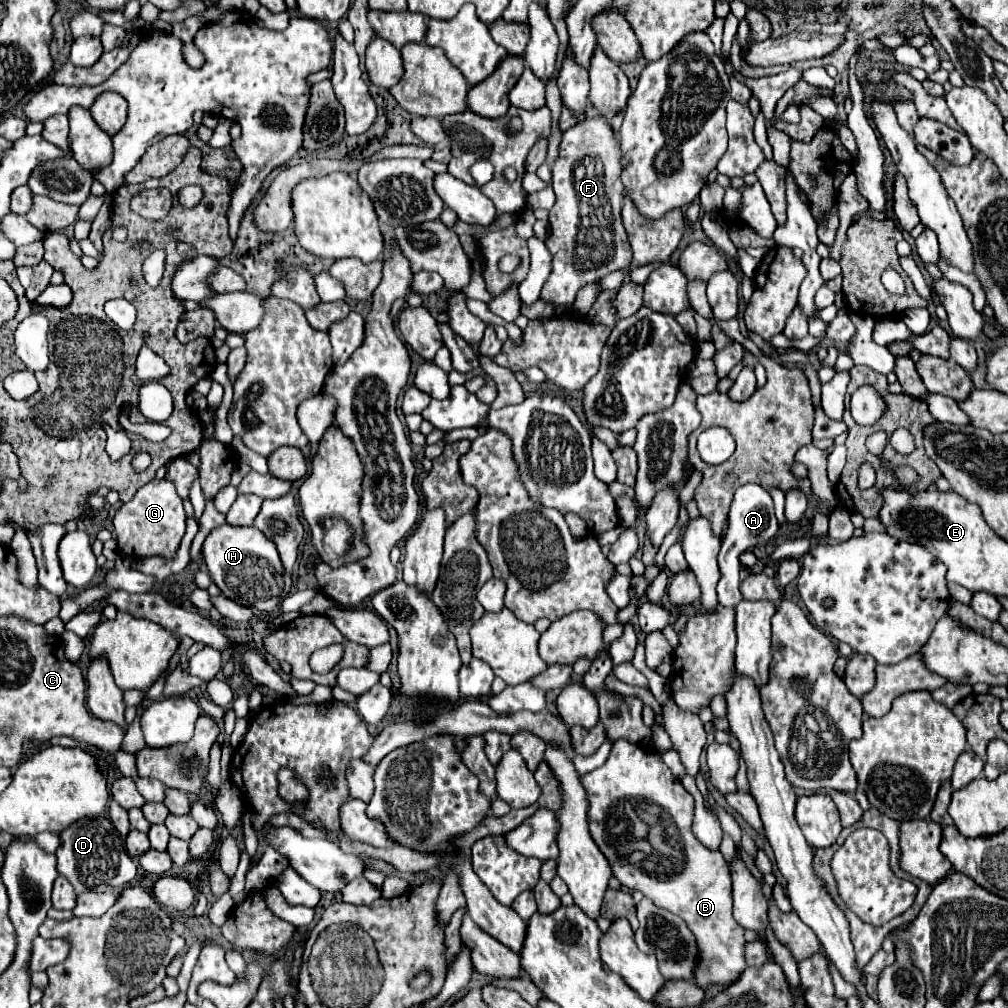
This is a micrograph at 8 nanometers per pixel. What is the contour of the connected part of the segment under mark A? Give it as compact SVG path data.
M746 483L736 489L734 501L730 507L730 525L728 531L722 539L722 551L718 555L718 565L720 565L720 581L718 581L718 603L726 607L736 607L738 601L742 599L742 593L738 593L738 583L740 583L740 555L748 549L754 549L758 545L766 545L778 535L778 521L774 517L774 503L772 497L766 489L762 489L756 483Z

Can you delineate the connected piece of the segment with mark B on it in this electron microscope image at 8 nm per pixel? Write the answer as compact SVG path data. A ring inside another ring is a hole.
M618 739L618 741L614 741L612 751L610 751L606 763L604 763L602 767L598 767L598 769L586 773L586 775L582 777L582 785L584 785L584 789L586 789L586 793L588 793L588 799L590 799L590 811L588 811L590 833L592 833L594 841L598 843L600 851L606 855L610 867L612 867L614 877L616 877L622 885L626 885L626 887L630 887L630 889L636 889L636 891L642 891L642 893L644 893L648 899L652 899L658 907L668 909L670 913L682 917L682 919L686 921L688 929L694 933L696 945L700 947L700 953L698 953L698 969L694 969L696 985L702 987L702 989L704 989L704 987L714 987L714 985L724 987L724 985L730 985L732 981L736 981L736 979L744 973L744 969L746 969L746 955L744 955L746 939L744 939L744 929L742 929L742 927L734 921L734 917L732 917L732 881L730 881L728 865L726 865L726 861L724 861L724 857L722 857L720 851L710 851L710 849L706 849L706 847L694 837L694 833L692 833L692 829L690 829L690 827L692 827L692 817L694 817L694 799L692 799L692 795L682 787L682 783L676 781L676 777L672 775L672 771L664 765L660 753L658 753L658 751L642 751L642 747L640 747L638 743L630 743L630 741L626 741L626 739Z

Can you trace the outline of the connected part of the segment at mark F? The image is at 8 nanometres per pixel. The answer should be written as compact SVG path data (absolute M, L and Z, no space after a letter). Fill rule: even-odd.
M586 117L562 135L558 159L552 167L552 189L556 193L556 203L550 209L550 231L546 237L546 247L550 249L554 261L552 273L540 293L542 299L552 301L554 305L572 305L580 287L630 265L630 243L620 217L624 199L624 185L620 181L620 173L620 143L604 117Z

